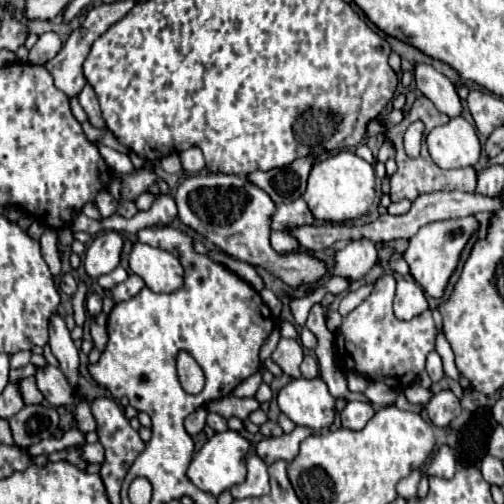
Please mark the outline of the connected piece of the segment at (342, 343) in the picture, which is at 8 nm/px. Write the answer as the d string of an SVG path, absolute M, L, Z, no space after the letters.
M381 276L375 282L371 296L343 318L341 338L337 336L337 350L345 370L355 370L369 380L381 380L389 386L405 388L425 370L425 358L435 348L437 328L431 310L425 310L411 320L395 318L391 308L393 282L393 276Z

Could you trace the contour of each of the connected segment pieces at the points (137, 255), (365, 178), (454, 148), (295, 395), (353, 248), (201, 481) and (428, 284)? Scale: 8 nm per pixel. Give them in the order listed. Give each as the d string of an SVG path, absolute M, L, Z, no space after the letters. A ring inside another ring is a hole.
M135 242L129 256L129 266L153 292L167 294L183 286L183 266L179 258L167 250Z
M345 150L331 158L325 158L317 162L309 174L307 190L303 194L303 200L307 202L309 210L317 220L323 222L343 222L353 220L369 212L375 192L376 178L373 176L373 166L365 162L363 158L355 156L353 152Z
M463 116L433 128L427 134L427 146L433 162L445 170L475 166L481 156L477 130Z
M293 378L277 394L279 410L297 426L325 430L333 424L335 398L321 378Z
M361 238L337 250L333 254L333 260L335 260L335 266L331 270L331 276L341 276L345 280L357 282L377 264L377 250L371 240Z
M237 430L219 432L213 438L209 438L207 444L195 454L195 458L187 470L187 476L197 488L219 496L223 490L229 490L231 486L243 482L243 478L247 474L245 462L247 462L249 450L251 450L251 442L241 432L237 432Z
M465 216L465 218L457 218L457 220L443 220L443 222L431 222L427 226L423 226L411 240L409 240L409 248L403 254L403 258L407 260L409 268L411 268L411 276L423 286L423 290L433 296L433 298L441 298L445 294L447 282L451 278L451 274L455 272L461 252L467 246L467 242L471 240L471 236L479 230L479 222L475 216Z

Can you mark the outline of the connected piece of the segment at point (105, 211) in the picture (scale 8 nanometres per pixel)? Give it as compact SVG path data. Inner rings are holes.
M101 192L95 202L97 202L99 212L101 212L103 218L109 218L109 216L115 214L115 210L117 210L117 200L115 200L109 192Z

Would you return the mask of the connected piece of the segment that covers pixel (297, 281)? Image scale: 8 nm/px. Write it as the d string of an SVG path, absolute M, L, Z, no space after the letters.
M199 174L185 178L175 190L175 204L179 208L179 220L205 236L211 244L215 244L221 252L229 254L247 264L257 264L267 268L271 274L279 276L289 288L305 288L315 284L327 276L325 266L305 252L291 252L287 256L279 256L271 244L271 214L275 212L275 202L267 196L267 192L259 190L253 182L241 176L227 174Z

